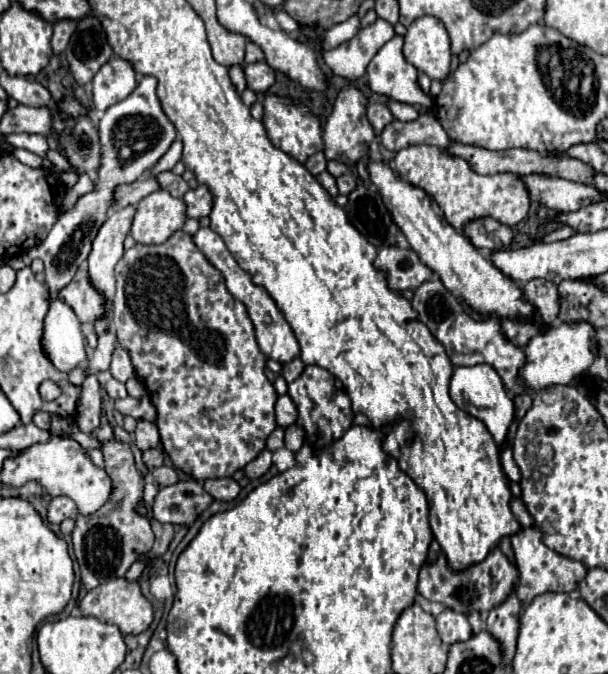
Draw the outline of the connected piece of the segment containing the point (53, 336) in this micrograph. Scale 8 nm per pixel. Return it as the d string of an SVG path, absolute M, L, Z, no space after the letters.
M60 298L52 300L46 314L42 344L52 364L62 372L70 372L86 360L80 320L76 318L74 310Z

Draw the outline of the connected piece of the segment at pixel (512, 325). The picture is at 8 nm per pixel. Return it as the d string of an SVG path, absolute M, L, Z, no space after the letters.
M500 320L500 330L502 334L516 346L524 346L528 344L528 340L532 336L536 336L540 332L540 324L538 322L518 322L518 320Z

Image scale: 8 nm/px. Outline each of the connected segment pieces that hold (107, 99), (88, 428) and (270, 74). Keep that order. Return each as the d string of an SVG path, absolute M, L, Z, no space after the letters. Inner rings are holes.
M120 58L108 60L92 80L92 100L96 110L106 110L108 106L124 100L136 88L136 72L132 64Z
M86 378L82 384L82 398L76 424L82 432L90 434L100 424L100 384L98 378Z
M256 62L256 64L244 66L244 76L246 76L248 88L254 90L256 94L266 92L274 84L274 70L266 62Z

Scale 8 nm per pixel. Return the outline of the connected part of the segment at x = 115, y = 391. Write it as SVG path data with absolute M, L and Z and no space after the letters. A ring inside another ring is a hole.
M110 378L104 388L106 388L106 392L108 392L108 396L110 396L112 400L116 400L116 398L126 398L126 396L128 396L128 394L126 394L126 386L124 386L122 382L114 380L114 378Z

